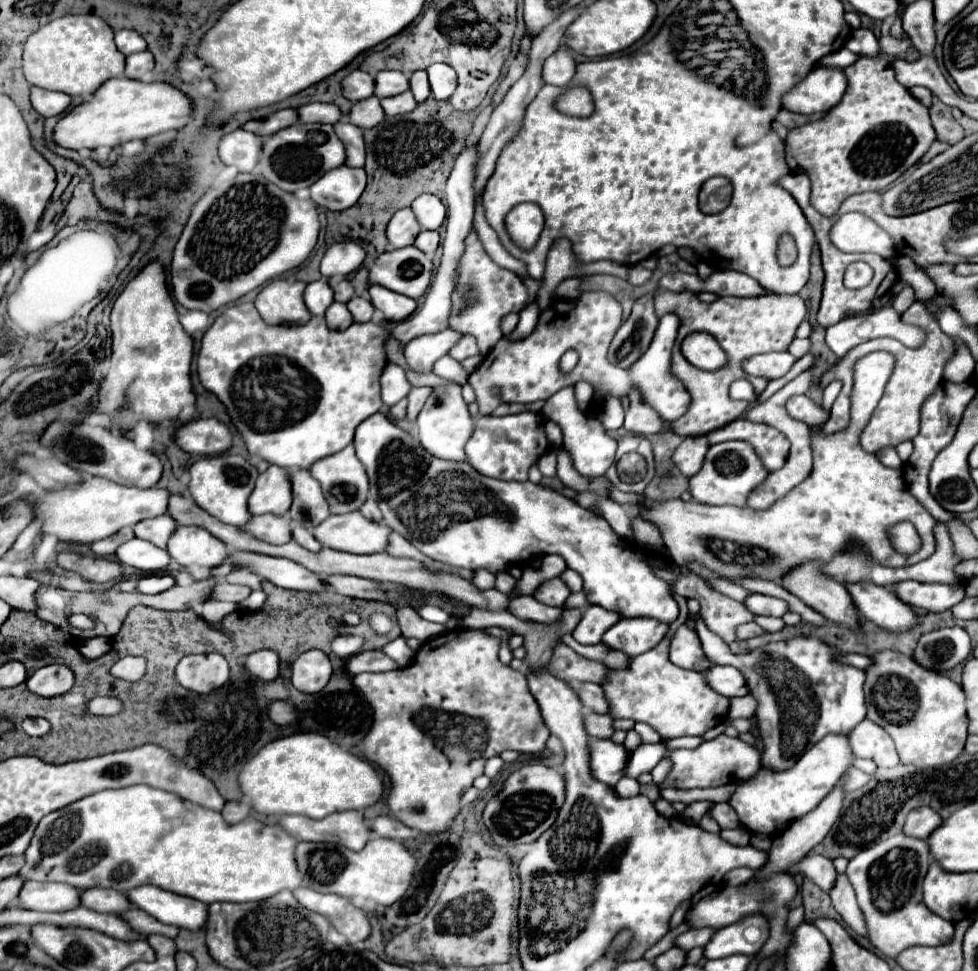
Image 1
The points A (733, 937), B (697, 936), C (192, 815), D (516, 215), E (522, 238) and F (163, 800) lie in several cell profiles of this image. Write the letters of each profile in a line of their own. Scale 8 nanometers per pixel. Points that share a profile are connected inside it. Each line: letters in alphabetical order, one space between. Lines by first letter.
A
B
C F
D E

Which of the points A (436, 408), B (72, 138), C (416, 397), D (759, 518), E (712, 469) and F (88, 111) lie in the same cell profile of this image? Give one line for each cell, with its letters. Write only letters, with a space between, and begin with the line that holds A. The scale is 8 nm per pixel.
A
B F
C
D
E

